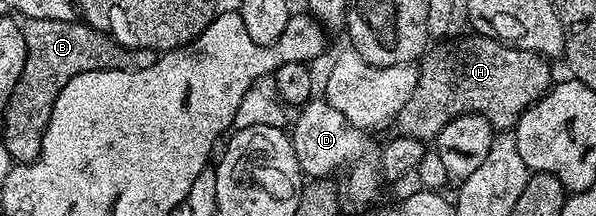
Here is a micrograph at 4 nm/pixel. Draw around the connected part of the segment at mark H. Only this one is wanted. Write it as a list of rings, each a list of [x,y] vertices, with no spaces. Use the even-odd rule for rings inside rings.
[[[472,35],[438,43],[437,49],[426,51],[417,68],[415,91],[397,115],[396,135],[433,142],[447,122],[467,114],[487,118],[494,129],[509,130],[525,109],[549,91],[555,77],[546,57],[512,47],[491,36]]]

